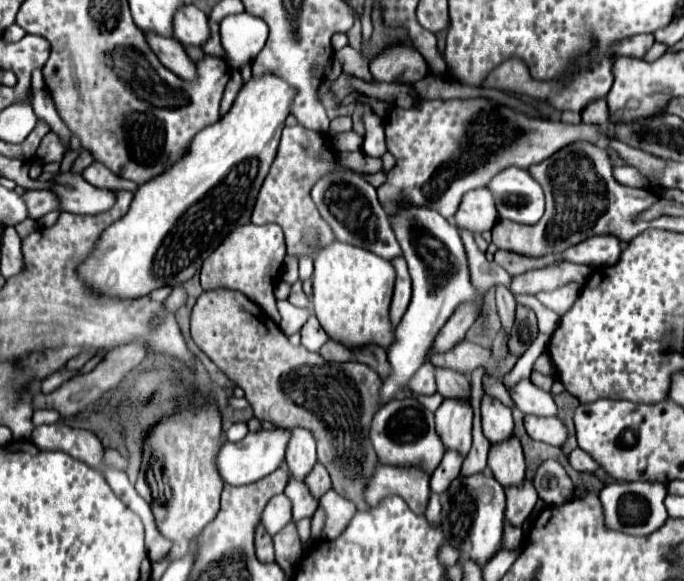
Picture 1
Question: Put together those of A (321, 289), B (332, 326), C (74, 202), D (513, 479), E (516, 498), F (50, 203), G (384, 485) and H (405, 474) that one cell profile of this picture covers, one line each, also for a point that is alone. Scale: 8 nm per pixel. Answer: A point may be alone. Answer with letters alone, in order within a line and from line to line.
A B
C
D
E
F
G H

